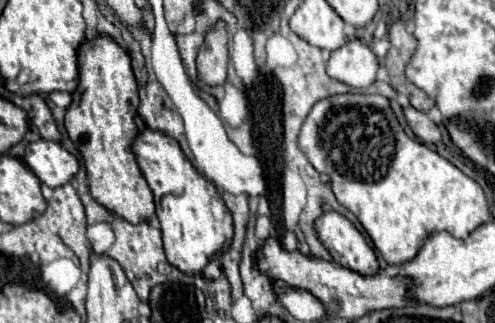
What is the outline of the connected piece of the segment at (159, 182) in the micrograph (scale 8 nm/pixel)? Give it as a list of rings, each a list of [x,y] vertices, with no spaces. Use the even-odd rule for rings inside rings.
[[[144,128],[134,142],[134,154],[146,182],[154,192],[168,262],[188,276],[202,274],[206,264],[226,250],[234,236],[230,210],[216,192],[216,186],[198,174],[174,138]]]

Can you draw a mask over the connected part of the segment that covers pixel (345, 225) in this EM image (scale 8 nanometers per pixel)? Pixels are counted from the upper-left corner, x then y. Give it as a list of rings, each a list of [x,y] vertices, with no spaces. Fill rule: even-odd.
[[[334,210],[324,212],[316,218],[314,230],[334,262],[340,266],[350,268],[362,276],[374,276],[378,272],[376,252],[368,246],[358,228],[342,214]]]

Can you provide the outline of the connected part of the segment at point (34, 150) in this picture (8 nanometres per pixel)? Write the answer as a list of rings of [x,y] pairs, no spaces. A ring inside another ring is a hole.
[[[38,140],[26,146],[24,162],[32,168],[32,172],[50,188],[64,186],[76,176],[78,160],[74,154],[64,150],[58,142]]]

